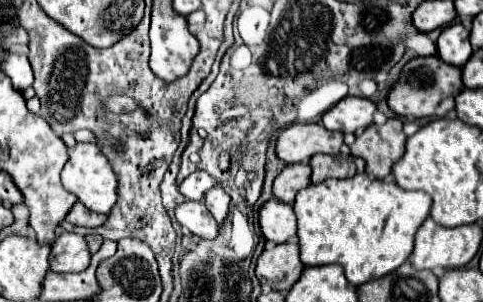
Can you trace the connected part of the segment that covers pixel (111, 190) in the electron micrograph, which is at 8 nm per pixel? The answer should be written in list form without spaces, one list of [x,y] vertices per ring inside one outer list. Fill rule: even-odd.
[[[77,142],[75,148],[69,150],[69,160],[61,172],[61,180],[65,190],[77,196],[79,202],[83,202],[93,212],[109,214],[117,200],[117,178],[107,162],[107,158],[101,154],[101,150],[93,142]]]

